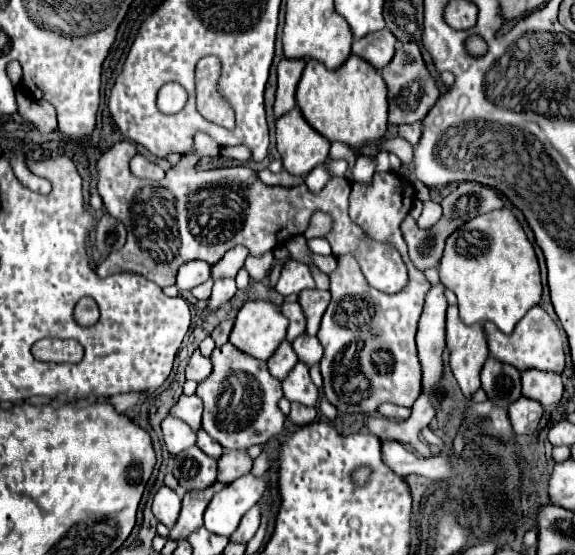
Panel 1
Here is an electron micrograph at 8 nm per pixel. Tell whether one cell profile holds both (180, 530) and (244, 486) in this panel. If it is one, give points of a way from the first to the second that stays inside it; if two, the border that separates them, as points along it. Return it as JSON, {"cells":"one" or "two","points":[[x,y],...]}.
{"cells":"two","points":[[204,526],[204,514],[213,495],[221,491],[225,485]]}

